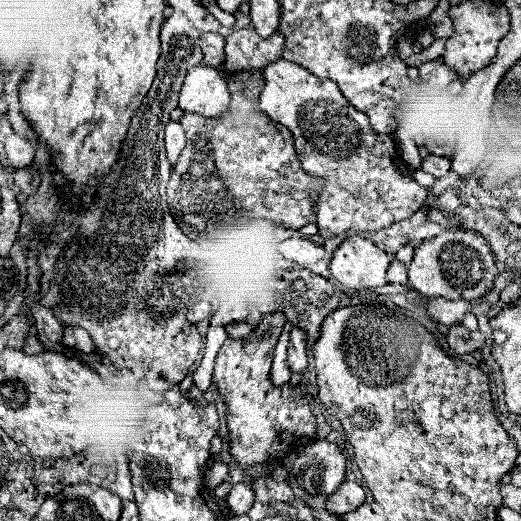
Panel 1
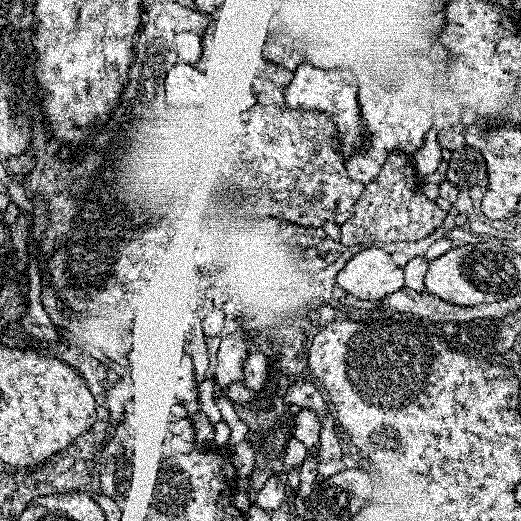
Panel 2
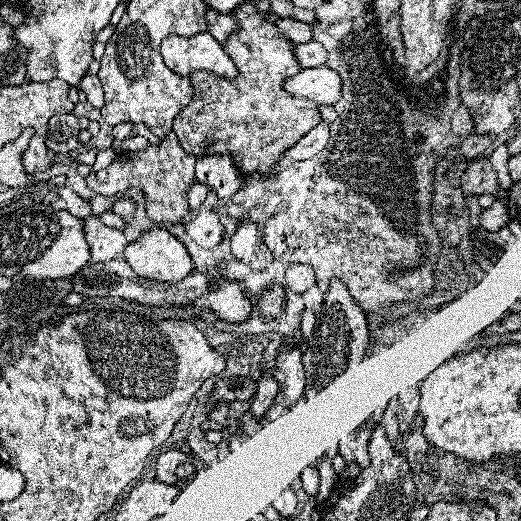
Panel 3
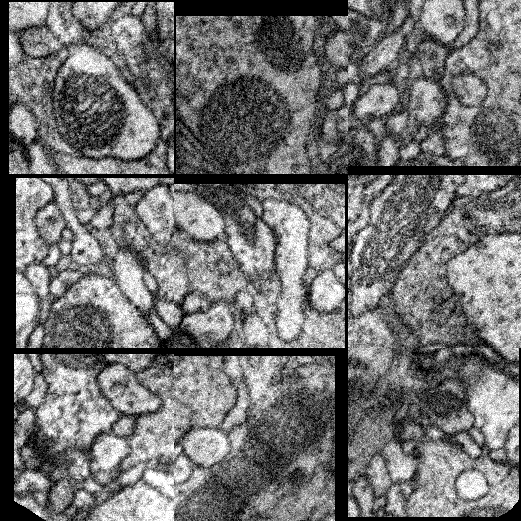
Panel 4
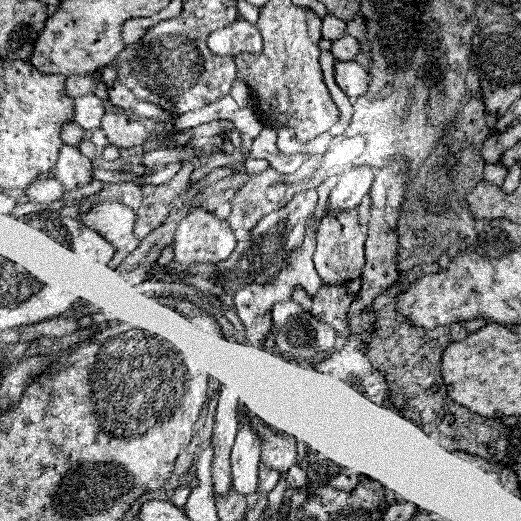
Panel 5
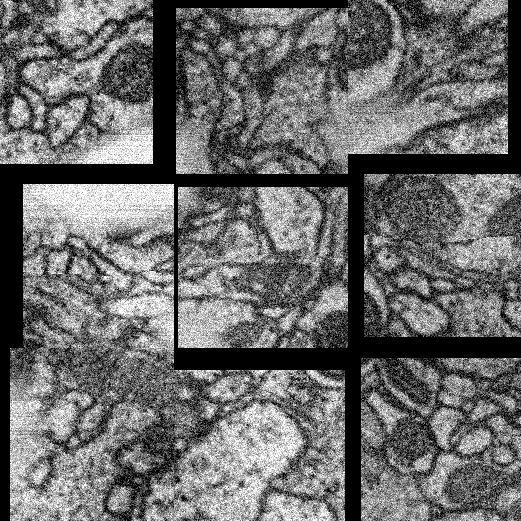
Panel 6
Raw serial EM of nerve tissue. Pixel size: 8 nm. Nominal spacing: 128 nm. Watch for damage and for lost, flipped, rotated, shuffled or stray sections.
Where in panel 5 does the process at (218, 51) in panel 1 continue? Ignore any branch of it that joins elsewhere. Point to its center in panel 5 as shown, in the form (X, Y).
(344, 50)

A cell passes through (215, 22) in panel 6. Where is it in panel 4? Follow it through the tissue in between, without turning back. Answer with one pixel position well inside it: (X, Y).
(38, 274)

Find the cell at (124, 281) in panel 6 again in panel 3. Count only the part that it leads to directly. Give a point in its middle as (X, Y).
(319, 84)

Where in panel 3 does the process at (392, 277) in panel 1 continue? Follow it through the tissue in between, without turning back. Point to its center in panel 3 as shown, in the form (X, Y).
(106, 242)

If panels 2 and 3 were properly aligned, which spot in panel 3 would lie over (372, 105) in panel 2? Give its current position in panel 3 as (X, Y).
(149, 76)

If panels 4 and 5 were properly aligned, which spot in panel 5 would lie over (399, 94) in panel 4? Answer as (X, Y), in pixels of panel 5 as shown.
(255, 498)

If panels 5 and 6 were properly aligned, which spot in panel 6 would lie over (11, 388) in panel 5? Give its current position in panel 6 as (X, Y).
(441, 105)

